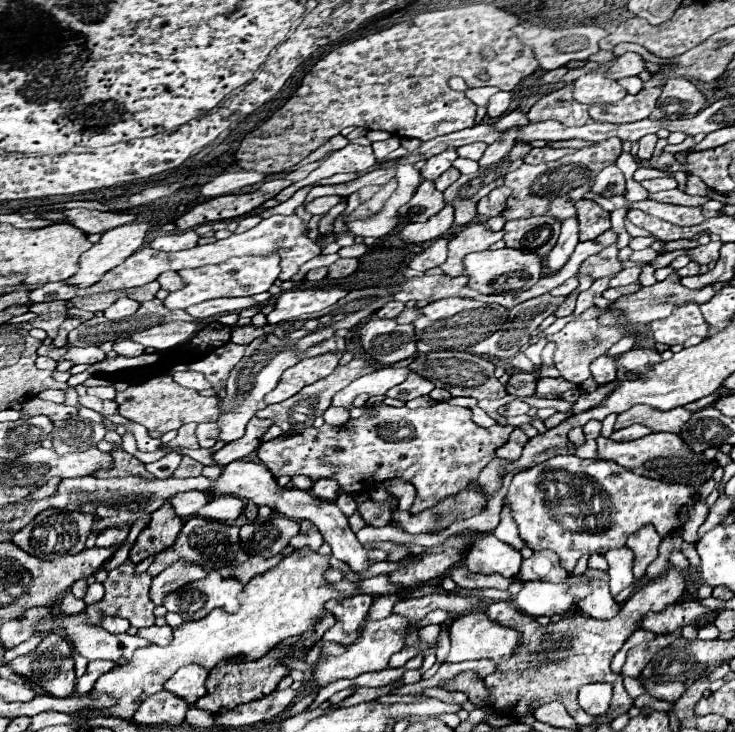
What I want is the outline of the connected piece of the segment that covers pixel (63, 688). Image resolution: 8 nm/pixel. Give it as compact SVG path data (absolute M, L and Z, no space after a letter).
M57 632L45 636L43 642L31 654L17 656L15 660L11 660L9 666L13 668L15 674L19 674L21 678L25 678L25 682L29 686L33 686L35 690L47 692L47 694L57 696L57 698L67 698L67 696L73 694L73 688L75 688L75 672L73 672L71 644L69 644L69 640L65 640L65 636L61 636Z

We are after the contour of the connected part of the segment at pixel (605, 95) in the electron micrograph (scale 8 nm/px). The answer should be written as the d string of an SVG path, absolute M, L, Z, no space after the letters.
M603 72L585 74L573 84L573 98L581 104L599 104L599 102L619 102L627 96L627 90L619 86L617 80L607 78Z

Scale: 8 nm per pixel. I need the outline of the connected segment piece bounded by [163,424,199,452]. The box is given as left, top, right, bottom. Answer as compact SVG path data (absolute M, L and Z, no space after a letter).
M185 424L179 428L177 436L163 446L163 452L173 452L175 446L181 446L181 448L193 448L193 446L199 446L197 442L197 434L195 434L195 428L197 424Z

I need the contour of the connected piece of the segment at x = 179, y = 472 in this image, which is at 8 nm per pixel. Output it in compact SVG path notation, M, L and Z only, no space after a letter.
M183 456L183 460L181 460L179 468L177 468L175 472L173 472L173 476L177 476L177 478L189 478L189 476L199 476L199 474L201 474L201 470L203 470L203 466L201 466L199 462L195 462L195 460L191 460L191 458Z

